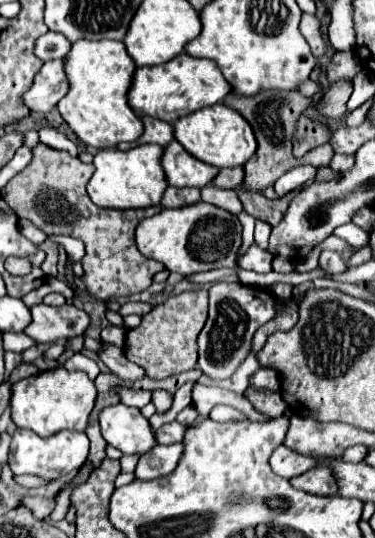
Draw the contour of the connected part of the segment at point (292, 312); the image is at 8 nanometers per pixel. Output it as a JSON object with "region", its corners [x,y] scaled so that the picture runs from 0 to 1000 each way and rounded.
{"region":[[[747,559],[747,563],[752,563],[752,582],[731,597],[699,604],[683,615],[677,626],[688,626],[688,630],[672,641],[672,656],[688,656],[688,649],[704,641],[704,634],[709,634],[709,626],[720,619],[731,619],[731,615],[768,615],[768,612],[779,612],[789,604],[789,597],[795,597],[795,567],[784,567],[779,559]]]}

